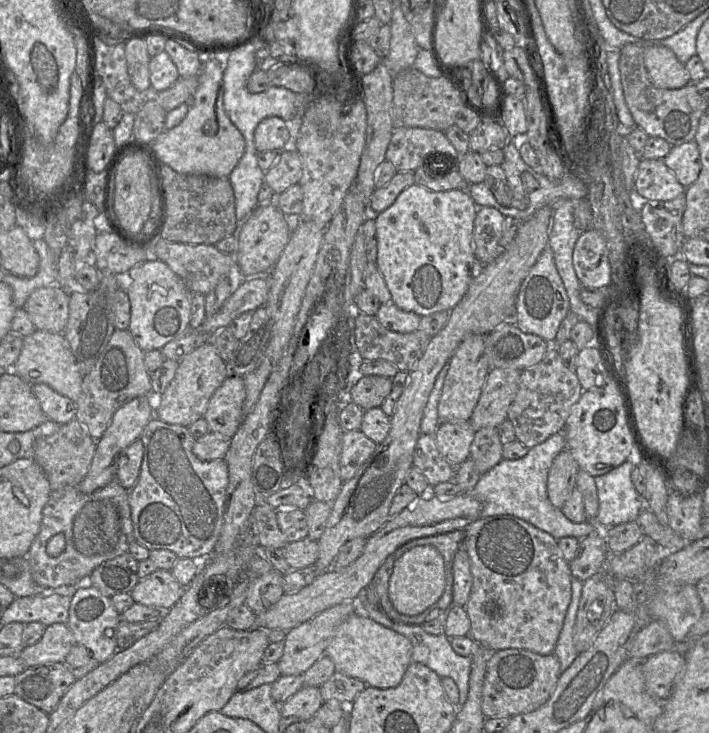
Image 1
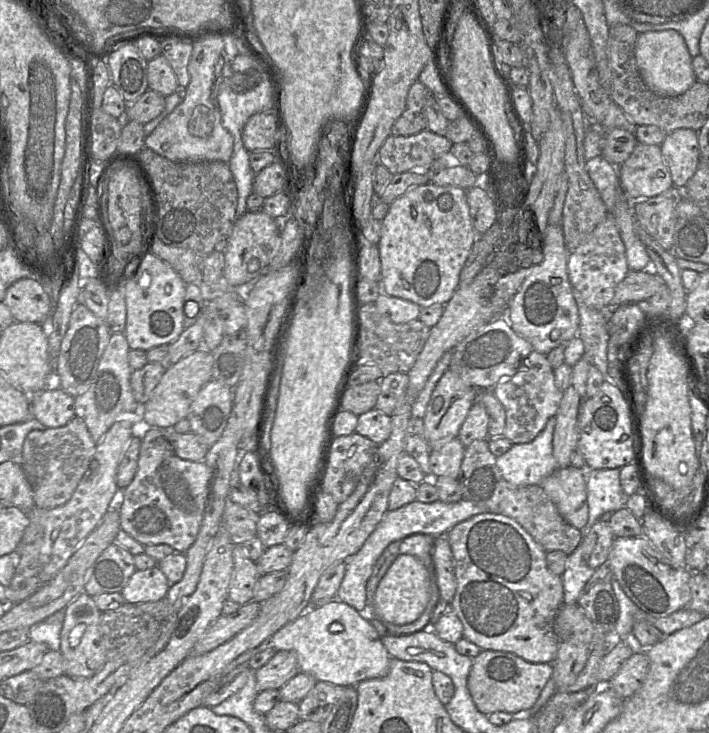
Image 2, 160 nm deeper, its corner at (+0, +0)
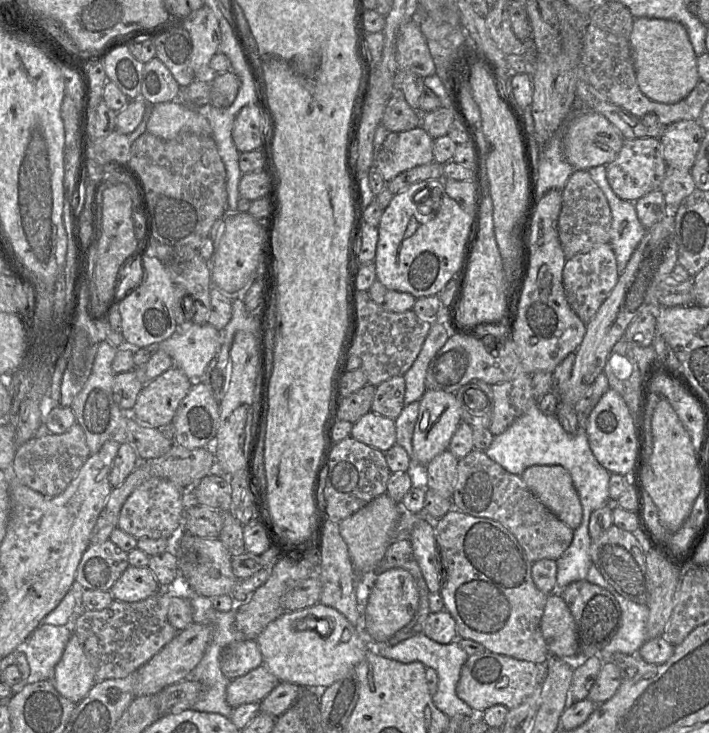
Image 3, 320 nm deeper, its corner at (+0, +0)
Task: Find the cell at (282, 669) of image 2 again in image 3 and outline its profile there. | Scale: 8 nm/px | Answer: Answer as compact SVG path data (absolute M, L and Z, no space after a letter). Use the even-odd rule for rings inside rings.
M265 665L230 680L226 688L226 701L234 709L242 704L261 702L280 680Z

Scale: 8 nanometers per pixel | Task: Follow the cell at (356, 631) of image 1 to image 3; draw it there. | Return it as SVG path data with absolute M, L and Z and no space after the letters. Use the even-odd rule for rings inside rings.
M320 602L298 611L285 611L267 625L256 638L256 642L263 657L263 665L280 682L290 682L302 689L316 689L318 692L342 679L351 669L355 668L371 646L360 625L351 624L341 612Z

